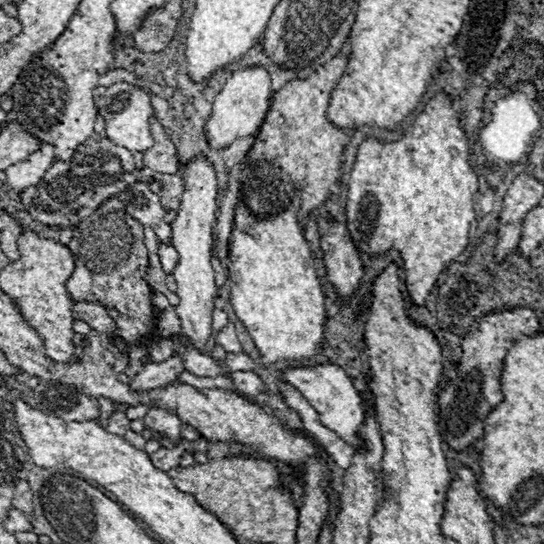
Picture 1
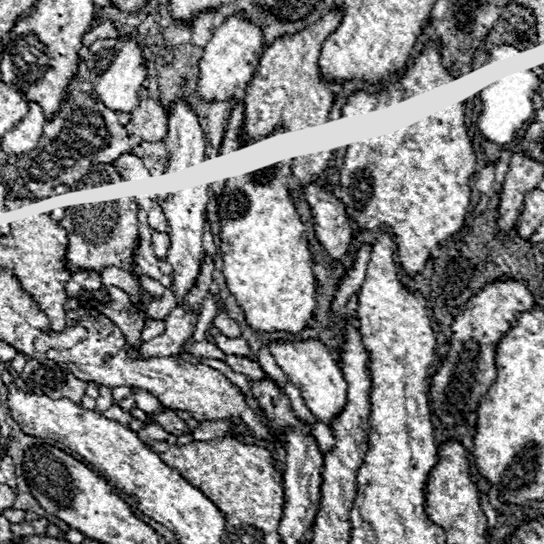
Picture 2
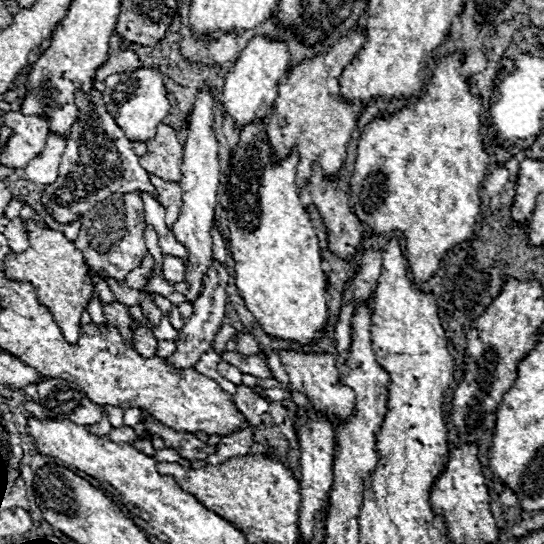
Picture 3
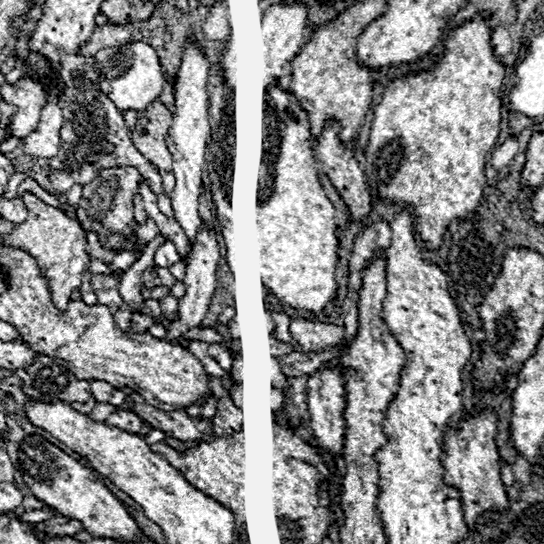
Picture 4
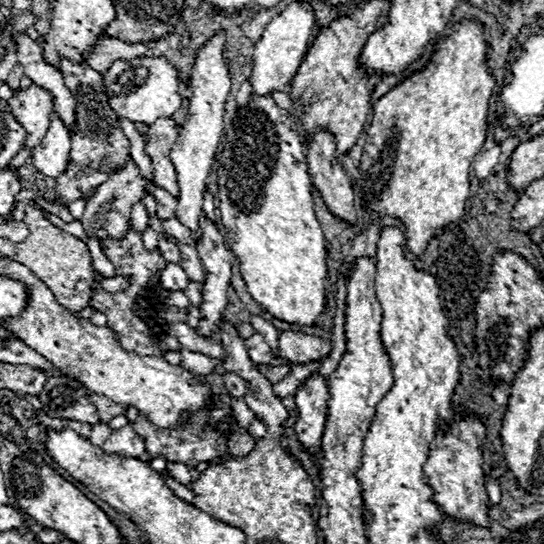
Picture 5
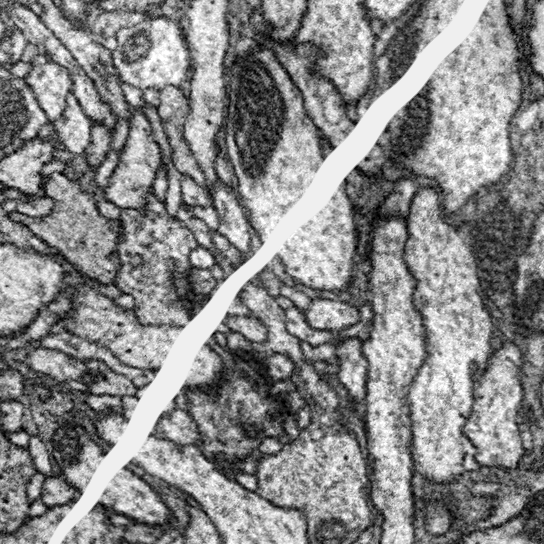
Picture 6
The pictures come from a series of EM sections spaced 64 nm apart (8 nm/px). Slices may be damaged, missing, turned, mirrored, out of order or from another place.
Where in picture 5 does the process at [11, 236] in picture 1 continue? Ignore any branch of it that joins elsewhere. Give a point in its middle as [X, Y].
[11, 232]

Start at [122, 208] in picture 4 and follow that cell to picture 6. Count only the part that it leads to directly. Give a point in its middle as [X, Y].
[129, 188]

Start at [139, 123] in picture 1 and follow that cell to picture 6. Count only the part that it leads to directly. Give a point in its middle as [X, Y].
[155, 53]

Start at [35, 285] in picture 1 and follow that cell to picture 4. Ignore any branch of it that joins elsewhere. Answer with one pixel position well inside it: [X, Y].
[58, 243]

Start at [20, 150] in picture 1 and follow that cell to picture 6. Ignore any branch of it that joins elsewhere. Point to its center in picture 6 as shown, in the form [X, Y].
[50, 83]

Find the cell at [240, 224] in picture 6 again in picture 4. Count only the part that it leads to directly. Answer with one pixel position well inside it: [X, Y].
[200, 280]

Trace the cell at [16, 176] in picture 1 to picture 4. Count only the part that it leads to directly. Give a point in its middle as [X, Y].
[43, 143]

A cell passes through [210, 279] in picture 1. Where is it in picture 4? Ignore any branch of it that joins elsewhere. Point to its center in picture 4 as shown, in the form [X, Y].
[187, 142]

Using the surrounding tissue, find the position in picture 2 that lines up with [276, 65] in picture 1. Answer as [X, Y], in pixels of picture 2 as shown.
[259, 32]

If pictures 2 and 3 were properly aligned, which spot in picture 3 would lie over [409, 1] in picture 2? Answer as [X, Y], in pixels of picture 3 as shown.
[423, 35]

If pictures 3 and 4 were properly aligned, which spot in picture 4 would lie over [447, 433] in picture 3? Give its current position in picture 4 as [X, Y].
[460, 413]

